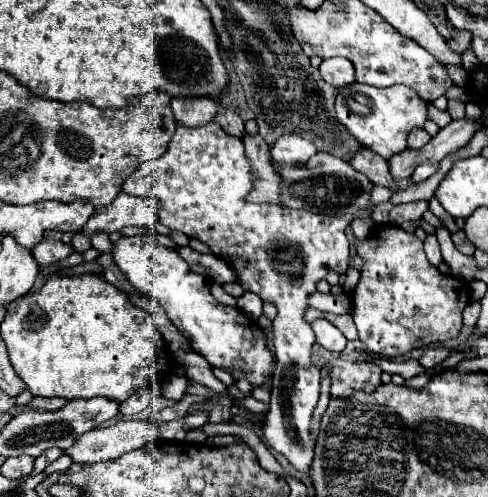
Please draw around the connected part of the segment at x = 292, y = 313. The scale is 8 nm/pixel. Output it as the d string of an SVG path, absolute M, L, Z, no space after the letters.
M209 121L201 127L183 127L177 125L177 131L173 139L169 141L169 147L163 157L157 161L143 163L125 183L123 191L139 197L153 197L159 201L159 223L183 231L189 237L197 237L199 241L207 243L213 255L219 255L225 259L237 273L239 283L245 291L257 293L263 301L269 301L277 307L277 317L273 321L275 331L275 355L277 355L277 369L273 377L273 389L271 389L271 409L261 425L263 437L269 447L273 447L277 453L287 457L287 461L305 477L311 477L311 463L315 455L315 443L317 437L311 433L311 417L319 401L319 369L311 363L311 347L315 343L315 335L307 321L303 321L303 313L307 309L307 297L315 291L317 281L321 281L329 269L337 269L343 273L349 263L349 239L345 235L345 227L350 225L353 229L353 241L371 237L373 221L371 221L372 209L379 203L391 199L391 189L376 189L371 191L371 203L367 209L363 209L357 215L350 213L311 213L305 209L289 209L281 205L255 205L245 201L249 191L253 189L253 173L249 159L245 155L245 145L239 137L227 135L217 121Z

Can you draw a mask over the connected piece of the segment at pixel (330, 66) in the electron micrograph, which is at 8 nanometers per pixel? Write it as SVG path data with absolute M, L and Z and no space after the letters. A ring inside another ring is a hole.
M329 57L323 59L323 63L319 65L319 71L323 75L323 79L333 85L333 87L345 87L351 85L355 81L355 71L353 71L353 63L349 59L343 57Z

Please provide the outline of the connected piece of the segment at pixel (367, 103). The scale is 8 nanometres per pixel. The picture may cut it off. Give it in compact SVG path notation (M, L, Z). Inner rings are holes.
M353 83L353 93L343 95L339 93L335 99L335 113L337 121L367 149L379 153L383 159L391 159L399 151L407 147L407 133L415 127L423 127L427 119L427 103L415 95L409 87L395 85L395 87L373 87L363 83Z

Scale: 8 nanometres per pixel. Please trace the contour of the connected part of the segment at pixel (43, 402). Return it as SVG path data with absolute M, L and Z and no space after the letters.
M33 397L27 407L29 409L41 409L41 411L57 411L59 407L63 407L67 403L67 399L45 399L45 397Z

